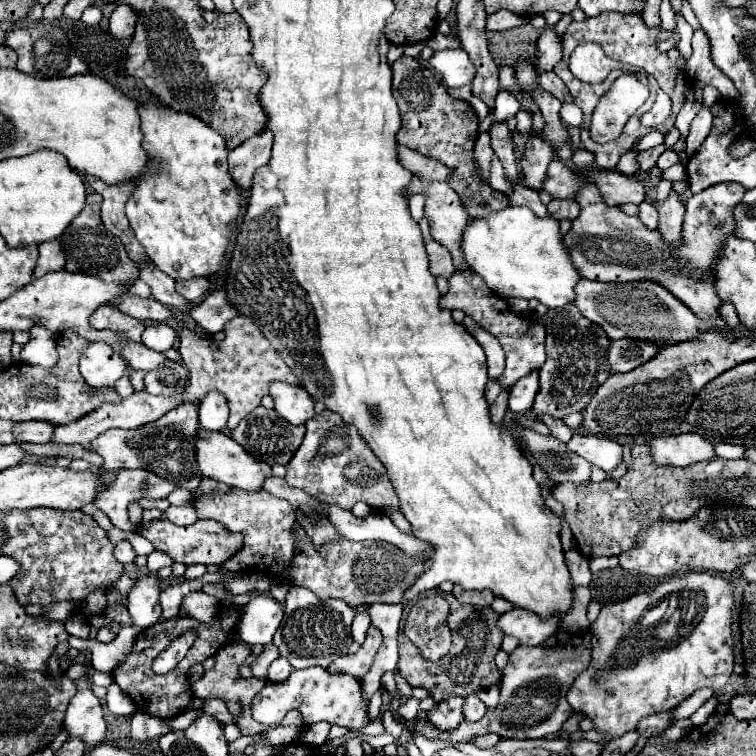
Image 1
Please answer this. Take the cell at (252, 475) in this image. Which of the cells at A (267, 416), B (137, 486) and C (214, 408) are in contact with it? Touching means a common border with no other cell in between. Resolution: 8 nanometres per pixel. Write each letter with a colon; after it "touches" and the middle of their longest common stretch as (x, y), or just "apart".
A: touches (247, 451)
B: apart
C: touches (213, 431)

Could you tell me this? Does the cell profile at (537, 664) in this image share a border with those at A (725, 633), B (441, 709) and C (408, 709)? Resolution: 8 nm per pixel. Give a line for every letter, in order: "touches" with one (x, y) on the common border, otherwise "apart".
A: touches (577, 676)
B: touches (442, 729)
C: touches (406, 718)

